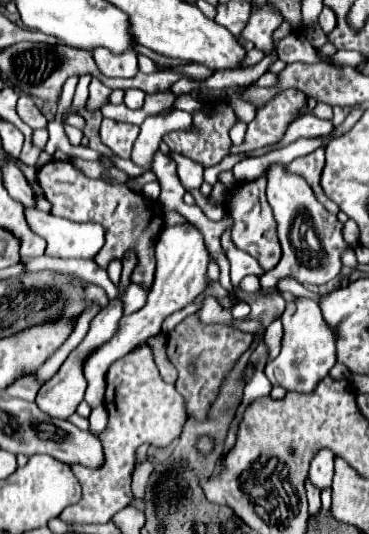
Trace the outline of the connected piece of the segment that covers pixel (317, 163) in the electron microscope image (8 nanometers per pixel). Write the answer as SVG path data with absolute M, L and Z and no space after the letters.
M317 148L315 152L307 154L307 156L301 156L301 158L295 158L291 164L285 166L285 170L289 170L291 174L299 174L307 180L307 184L311 186L311 190L315 192L315 198L331 212L331 214L339 214L339 208L329 200L325 198L321 186L319 186L319 176L321 176L321 170L325 166L325 148Z

